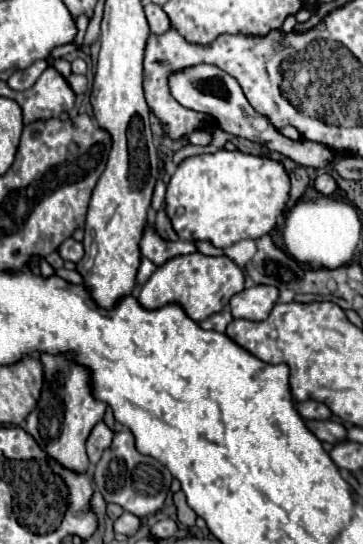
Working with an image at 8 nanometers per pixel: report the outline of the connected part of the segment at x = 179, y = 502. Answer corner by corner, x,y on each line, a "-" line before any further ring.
181,490
175,492
173,502
175,502
175,506
177,506
179,522
181,522
183,526
195,526
195,518
197,518
197,514
189,508
189,504
187,504
187,500
185,500
185,494
183,494

